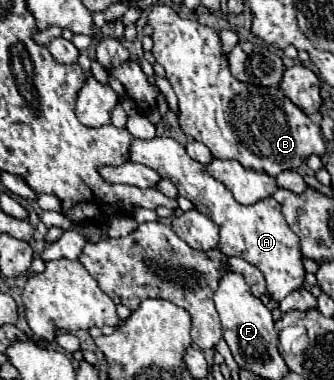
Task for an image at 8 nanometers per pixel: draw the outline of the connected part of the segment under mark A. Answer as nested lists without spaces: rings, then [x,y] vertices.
[[[154,137],[154,139],[134,139],[130,145],[130,161],[142,163],[154,171],[158,171],[160,177],[170,179],[178,195],[190,199],[194,207],[212,219],[220,227],[220,251],[226,255],[236,255],[246,259],[248,263],[256,265],[264,279],[266,279],[266,291],[270,299],[282,301],[290,291],[302,289],[304,285],[304,265],[302,265],[302,253],[300,253],[300,243],[298,235],[288,227],[280,203],[274,197],[262,199],[254,205],[242,205],[238,203],[230,189],[206,173],[206,165],[198,163],[188,157],[186,149],[176,143],[170,137]]]

